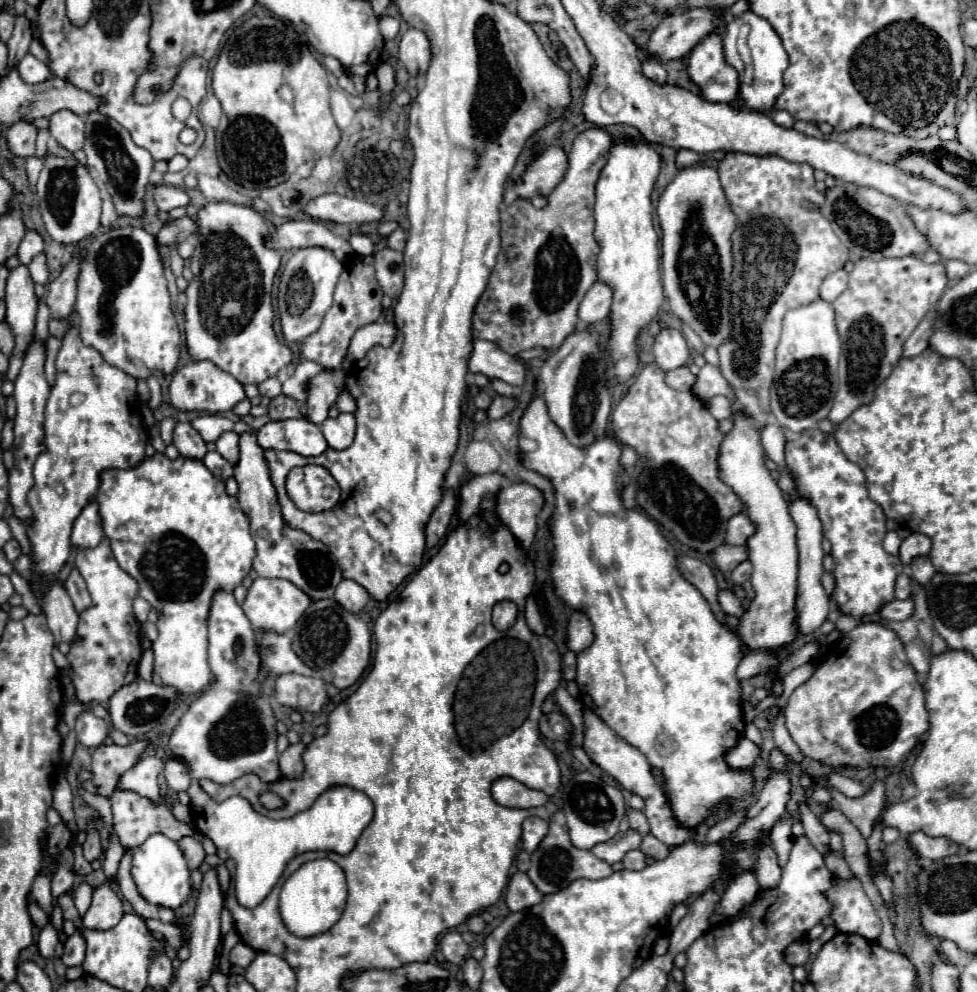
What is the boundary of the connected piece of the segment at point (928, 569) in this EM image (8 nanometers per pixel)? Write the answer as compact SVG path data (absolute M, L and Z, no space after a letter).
M917 557L913 563L911 563L911 571L913 571L913 579L919 583L919 585L925 585L929 583L929 579L935 575L935 569L933 569L933 563L929 557Z

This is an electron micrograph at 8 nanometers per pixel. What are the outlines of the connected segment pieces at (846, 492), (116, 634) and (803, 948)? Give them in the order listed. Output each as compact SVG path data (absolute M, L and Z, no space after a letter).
M809 429L803 431L799 439L789 439L785 443L785 461L795 475L799 497L817 509L823 535L831 541L831 557L835 561L835 591L831 599L841 613L855 619L877 613L895 599L895 579L903 571L903 565L899 557L883 549L887 517L883 509L871 501L863 471L843 455L833 435L819 429Z
M107 539L95 549L79 549L75 567L87 583L93 605L79 615L79 641L71 645L67 659L73 665L73 683L81 703L109 701L109 697L137 677L137 661L141 657L139 623L133 615L133 599L137 597L137 581L129 577L111 555Z
M795 941L793 945L789 945L785 951L785 959L793 967L805 965L805 961L809 959L809 941Z

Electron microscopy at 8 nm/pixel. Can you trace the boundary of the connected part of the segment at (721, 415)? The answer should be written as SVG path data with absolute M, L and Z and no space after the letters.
M713 397L709 403L707 403L707 409L709 409L709 413L717 419L717 421L721 421L721 419L727 419L729 415L731 415L731 405L729 405L731 401L727 399L727 397Z

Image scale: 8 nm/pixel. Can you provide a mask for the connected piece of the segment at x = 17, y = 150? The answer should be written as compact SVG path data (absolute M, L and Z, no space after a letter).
M15 123L15 127L7 131L7 147L11 155L21 159L35 155L35 137L37 129L31 123Z

